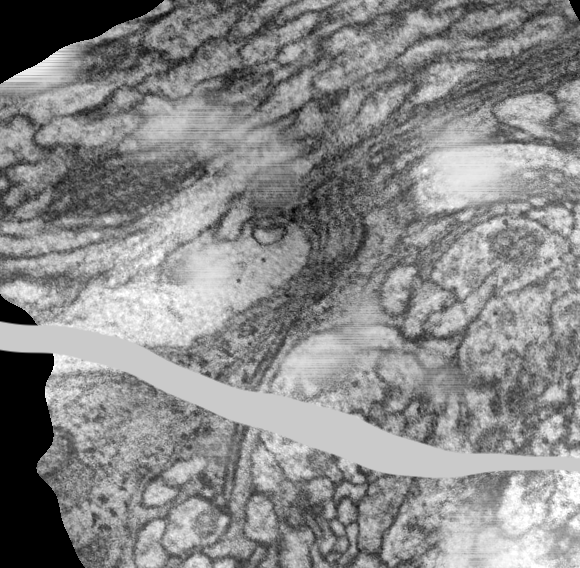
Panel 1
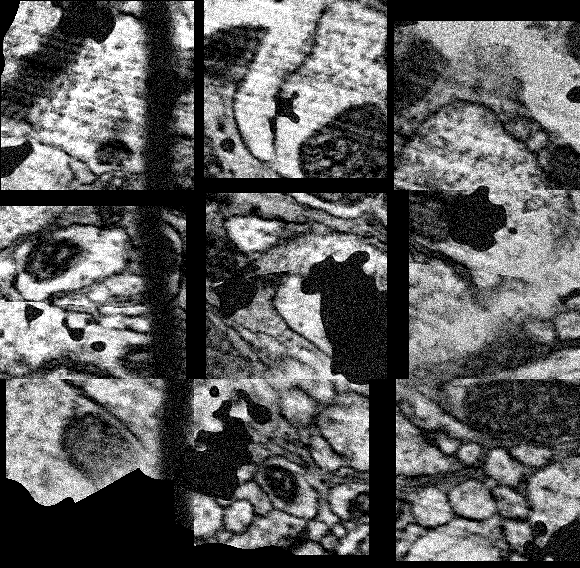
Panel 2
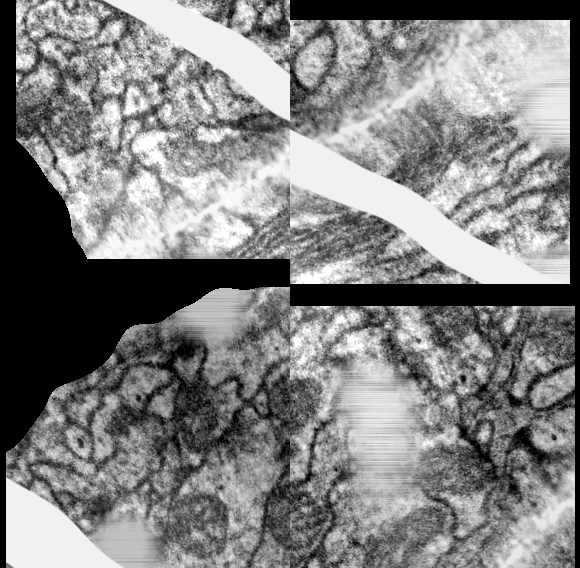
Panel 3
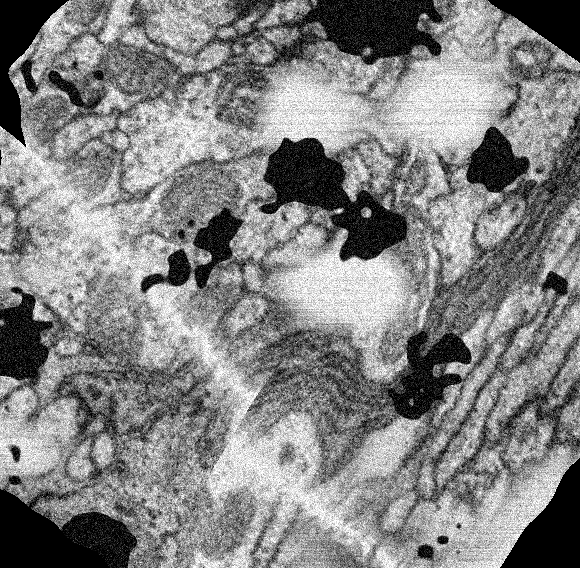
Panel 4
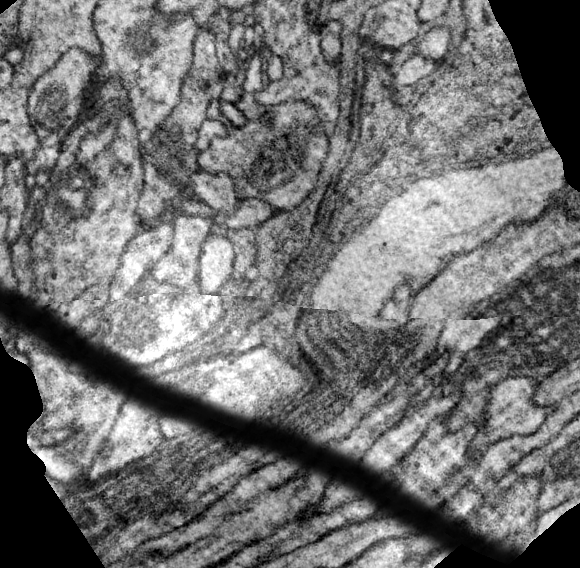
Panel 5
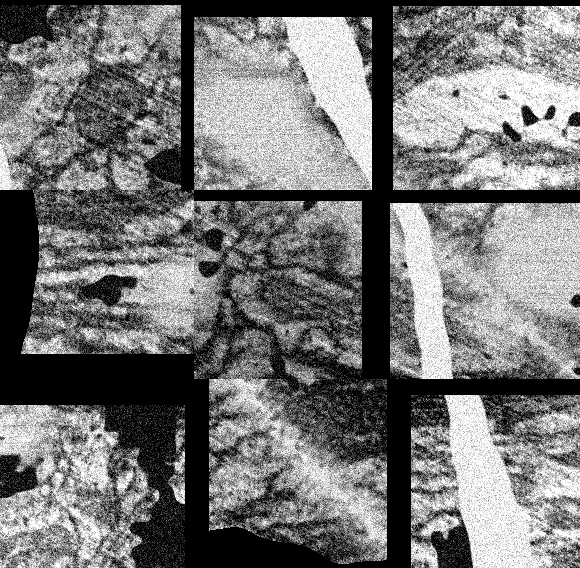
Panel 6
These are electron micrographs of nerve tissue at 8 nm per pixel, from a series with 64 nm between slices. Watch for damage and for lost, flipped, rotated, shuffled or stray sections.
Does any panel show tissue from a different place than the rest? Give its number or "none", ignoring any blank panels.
2

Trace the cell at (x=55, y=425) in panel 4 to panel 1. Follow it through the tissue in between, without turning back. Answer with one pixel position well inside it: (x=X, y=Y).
(x=195, y=522)

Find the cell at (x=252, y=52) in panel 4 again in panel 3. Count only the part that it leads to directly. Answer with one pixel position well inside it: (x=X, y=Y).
(x=157, y=521)

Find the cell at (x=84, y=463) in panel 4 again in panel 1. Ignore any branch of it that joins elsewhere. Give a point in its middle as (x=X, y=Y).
(x=156, y=494)

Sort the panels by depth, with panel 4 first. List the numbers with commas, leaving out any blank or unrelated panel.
4, 3, 6, 5, 1

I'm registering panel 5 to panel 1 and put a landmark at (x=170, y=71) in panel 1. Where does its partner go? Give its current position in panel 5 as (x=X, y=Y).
(x=497, y=468)

